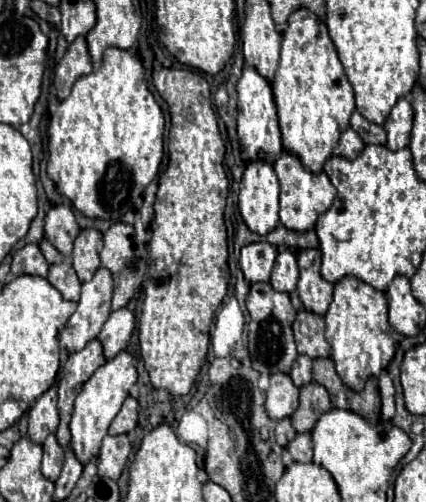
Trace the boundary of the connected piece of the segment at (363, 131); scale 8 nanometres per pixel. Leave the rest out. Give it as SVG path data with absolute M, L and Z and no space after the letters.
M353 113L351 115L351 129L355 129L359 133L359 137L367 143L367 145L385 145L385 129L381 125L375 125L371 121L367 121L361 113Z

